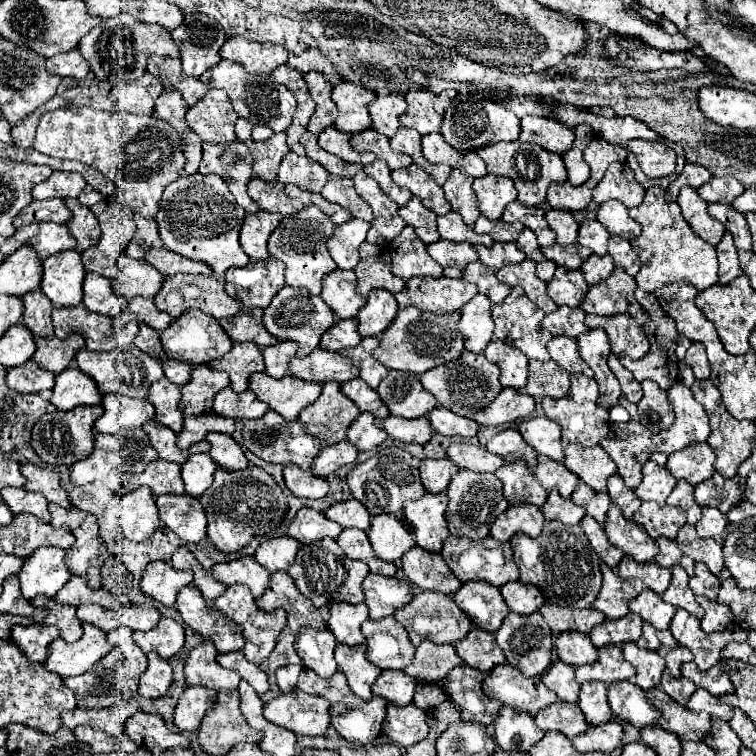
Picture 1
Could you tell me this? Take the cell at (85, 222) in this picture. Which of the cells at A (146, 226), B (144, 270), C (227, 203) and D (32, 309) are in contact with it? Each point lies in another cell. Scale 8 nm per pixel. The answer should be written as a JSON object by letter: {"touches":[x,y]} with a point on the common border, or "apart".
{"A":"apart","B":"apart","C":"apart","D":"apart"}

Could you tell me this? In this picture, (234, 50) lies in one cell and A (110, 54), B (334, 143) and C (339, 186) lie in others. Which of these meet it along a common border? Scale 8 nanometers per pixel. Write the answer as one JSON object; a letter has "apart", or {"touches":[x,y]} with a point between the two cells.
{"A":"apart","B":"apart","C":"apart"}

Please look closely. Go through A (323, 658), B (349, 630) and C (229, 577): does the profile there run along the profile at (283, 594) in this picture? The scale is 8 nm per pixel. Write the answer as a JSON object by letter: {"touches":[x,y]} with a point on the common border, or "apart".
{"A":{"touches":[311,628]},"B":{"touches":[328,617]},"C":{"touches":[265,587]}}

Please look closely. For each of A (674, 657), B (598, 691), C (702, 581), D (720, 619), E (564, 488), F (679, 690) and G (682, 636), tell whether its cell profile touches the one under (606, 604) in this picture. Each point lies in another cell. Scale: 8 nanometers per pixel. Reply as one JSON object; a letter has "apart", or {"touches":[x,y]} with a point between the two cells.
{"A":"apart","B":"apart","C":"apart","D":"apart","E":"apart","F":"apart","G":"apart"}

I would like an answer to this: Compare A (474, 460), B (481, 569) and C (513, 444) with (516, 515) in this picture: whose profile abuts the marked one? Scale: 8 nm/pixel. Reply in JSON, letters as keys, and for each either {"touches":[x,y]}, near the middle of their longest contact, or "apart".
{"A":"apart","B":{"touches":[497,539]},"C":"apart"}

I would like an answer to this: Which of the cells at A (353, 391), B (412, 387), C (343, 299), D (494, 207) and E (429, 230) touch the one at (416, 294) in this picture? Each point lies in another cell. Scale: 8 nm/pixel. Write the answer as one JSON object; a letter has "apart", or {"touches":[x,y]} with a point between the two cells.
{"A":"apart","B":"apart","C":"apart","D":"apart","E":"apart"}

